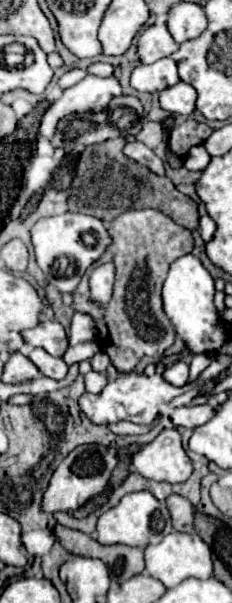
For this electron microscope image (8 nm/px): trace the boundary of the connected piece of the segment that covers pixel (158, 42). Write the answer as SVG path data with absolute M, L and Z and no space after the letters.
M164 24L148 26L138 40L138 56L142 64L152 64L164 56L170 56L172 52L176 52L176 48L178 44Z

